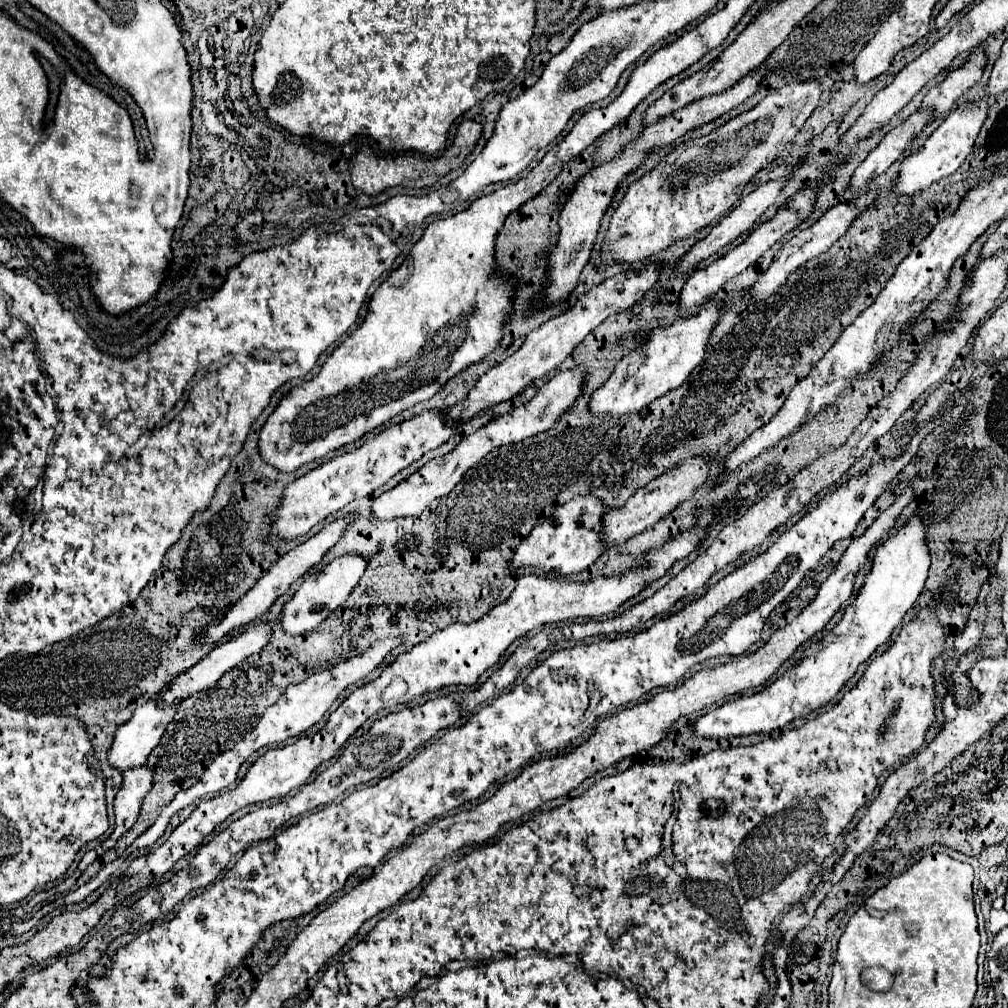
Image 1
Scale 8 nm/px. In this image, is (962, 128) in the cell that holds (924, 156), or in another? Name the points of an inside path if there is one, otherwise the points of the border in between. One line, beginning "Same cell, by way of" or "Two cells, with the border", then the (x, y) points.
Same cell, by way of (945, 141)

